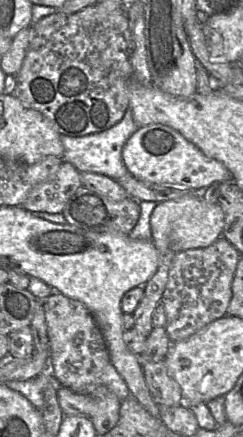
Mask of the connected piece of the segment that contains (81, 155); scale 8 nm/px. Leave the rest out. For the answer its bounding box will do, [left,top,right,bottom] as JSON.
[61,107,138,182]

